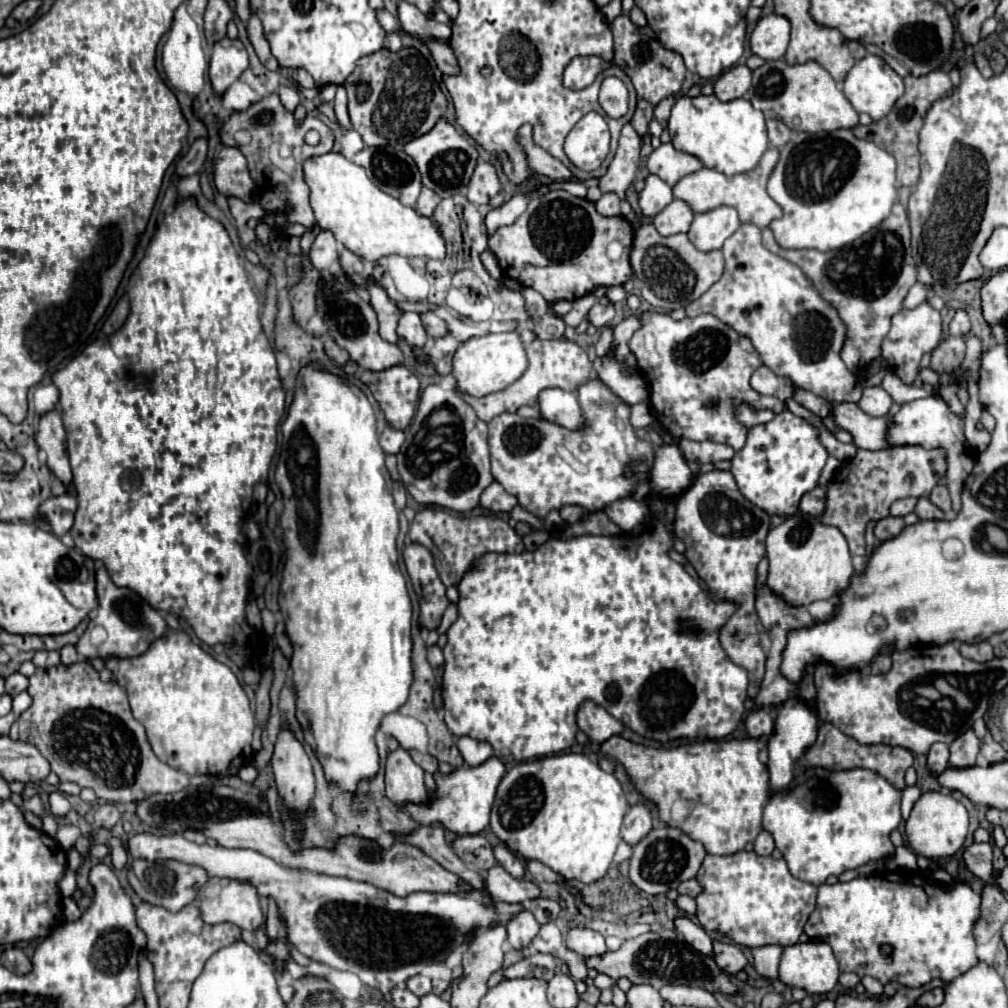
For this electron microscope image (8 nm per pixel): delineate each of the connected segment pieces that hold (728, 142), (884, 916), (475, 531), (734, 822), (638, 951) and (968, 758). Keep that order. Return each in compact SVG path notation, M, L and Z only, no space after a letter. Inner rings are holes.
M682 95L672 107L668 131L672 137L672 145L676 141L674 147L678 151L696 155L704 163L704 167L716 169L726 175L736 175L754 169L762 153L768 149L764 115L762 111L754 109L748 99L718 101L718 97L714 95Z
M890 871L882 875L856 877L846 883L838 881L834 885L820 885L818 905L806 923L806 933L808 937L826 939L826 943L830 943L840 971L852 971L860 977L870 975L882 983L890 983L894 979L906 987L922 987L932 979L950 983L978 963L974 955L976 943L972 937L972 925L978 915L980 895L974 893L966 883L944 887L922 873Z
M442 509L418 511L410 525L408 537L432 551L438 575L446 587L450 587L452 583L460 583L464 573L468 573L472 569L474 561L478 561L488 551L508 551L508 553L524 551L522 539L516 535L516 531L504 519L488 517L488 515L456 517Z
M618 735L618 737L610 737L610 739L606 739L606 741L600 745L600 749L602 749L606 755L614 757L618 763L624 765L624 769L626 769L630 781L632 781L634 787L642 793L642 797L648 799L648 801L652 801L652 803L658 807L658 817L660 817L666 825L682 829L690 839L700 841L700 843L704 845L704 849L706 849L710 855L732 855L732 853L738 853L738 851L744 849L746 843L752 843L752 841L756 839L756 835L762 831L762 811L764 811L766 803L768 803L770 797L772 797L772 787L770 787L770 775L768 769L765 764L760 762L758 757L758 751L760 751L762 747L764 747L764 743L762 743L760 739L750 739L750 737L746 737L746 739L696 741L696 743L686 743L686 745L678 745L678 747L672 747L672 749L656 749L656 747L646 747L646 745L632 743L632 741L628 741L628 739L620 737L620 735Z
M664 929L660 933L650 931L636 939L628 939L618 951L606 951L600 957L590 957L586 965L590 969L596 969L598 973L610 975L614 981L618 981L620 977L628 977L632 983L650 983L656 989L664 985L688 985L720 995L738 993L738 985L732 981L732 977L728 977L728 973L722 973L722 969L718 969L712 957L690 949L690 945L686 945L686 941L670 929Z
M968 729L950 745L950 765L952 767L972 767L976 765L978 751L980 751L980 739L976 737L974 729Z

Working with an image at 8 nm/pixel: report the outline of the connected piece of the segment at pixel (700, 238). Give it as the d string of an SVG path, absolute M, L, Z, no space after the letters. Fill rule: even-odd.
M722 205L706 213L696 213L688 237L700 251L714 251L720 249L738 227L740 219L736 209Z

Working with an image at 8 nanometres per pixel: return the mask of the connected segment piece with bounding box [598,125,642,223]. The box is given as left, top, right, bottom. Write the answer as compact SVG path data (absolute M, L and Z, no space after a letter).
M624 125L620 139L618 139L618 151L608 165L608 171L604 177L598 179L598 187L602 193L616 193L622 203L622 217L626 217L630 223L640 223L640 217L626 201L626 191L636 179L638 163L640 163L640 135L634 131L632 125Z

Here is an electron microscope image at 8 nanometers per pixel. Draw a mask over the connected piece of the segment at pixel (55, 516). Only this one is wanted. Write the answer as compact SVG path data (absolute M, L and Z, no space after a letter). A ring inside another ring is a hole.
M64 493L60 497L50 497L40 505L40 515L48 521L50 531L58 537L68 533L74 523L74 513L76 513L78 501L76 497Z

